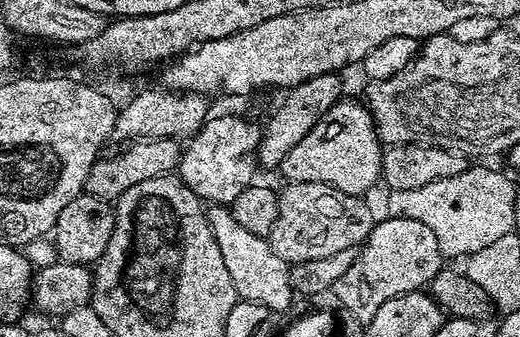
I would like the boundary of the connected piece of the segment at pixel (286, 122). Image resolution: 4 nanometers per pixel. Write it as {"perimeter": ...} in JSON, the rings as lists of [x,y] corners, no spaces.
{"perimeter":[[[337,72],[325,73],[310,77],[307,81],[302,81],[289,90],[290,93],[282,101],[282,106],[275,111],[270,117],[270,122],[264,125],[262,132],[262,142],[258,145],[258,163],[263,170],[277,170],[281,166],[282,160],[320,123],[320,119],[326,112],[336,104],[337,101],[343,100],[342,81]]]}

